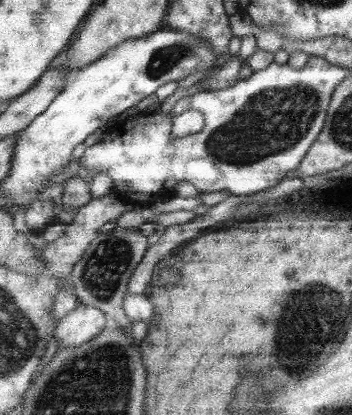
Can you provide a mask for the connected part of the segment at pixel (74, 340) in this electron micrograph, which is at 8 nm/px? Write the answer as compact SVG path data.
M79 305L71 314L56 324L53 334L58 350L64 346L80 346L82 342L99 336L106 329L105 315L96 308Z

